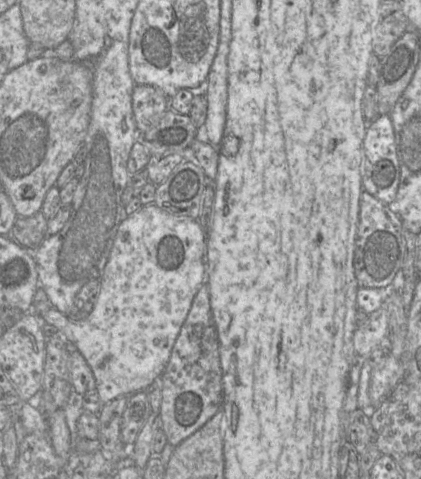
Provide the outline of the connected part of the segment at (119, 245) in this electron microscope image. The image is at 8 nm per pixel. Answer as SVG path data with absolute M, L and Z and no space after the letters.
M155 204L142 205L139 210L127 215L118 227L108 261L100 279L99 296L91 313L83 320L73 321L67 315L51 307L40 317L41 322L53 325L72 348L77 349L83 355L93 372L96 380L96 391L103 404L119 397L128 397L133 393L146 391L156 379L161 378L171 357L181 327L192 306L193 299L199 288L205 283L205 237L205 231L197 219L174 216Z

